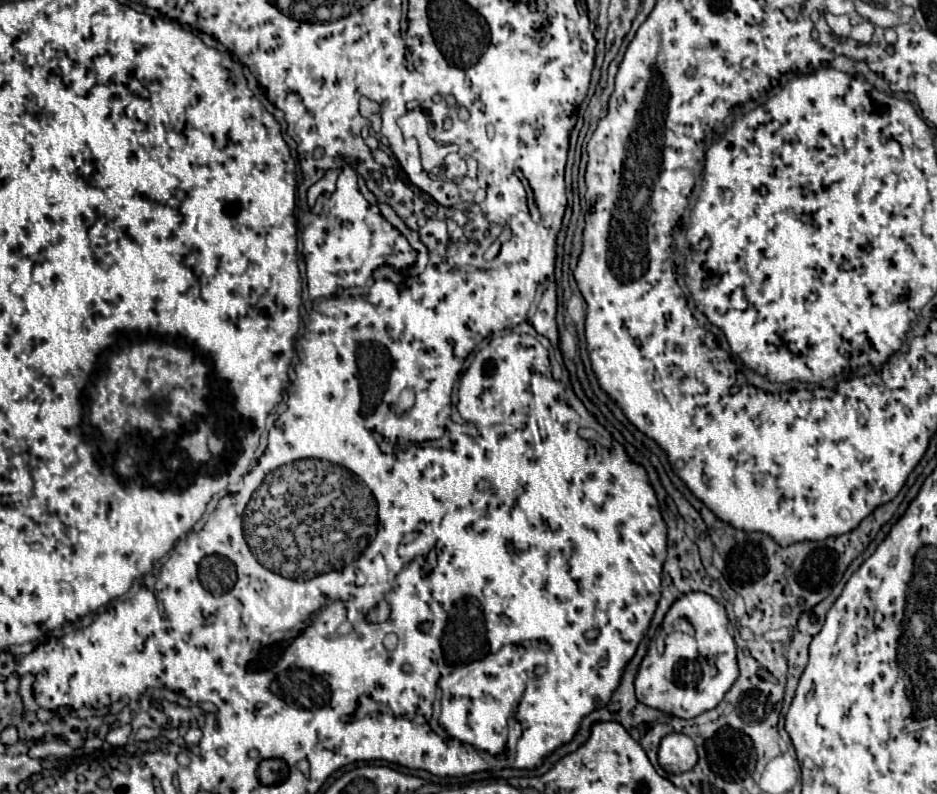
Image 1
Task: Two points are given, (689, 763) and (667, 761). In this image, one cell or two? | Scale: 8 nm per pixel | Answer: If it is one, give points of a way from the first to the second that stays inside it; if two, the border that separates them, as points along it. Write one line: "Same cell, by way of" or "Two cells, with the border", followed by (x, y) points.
Same cell, by way of (678, 763)

